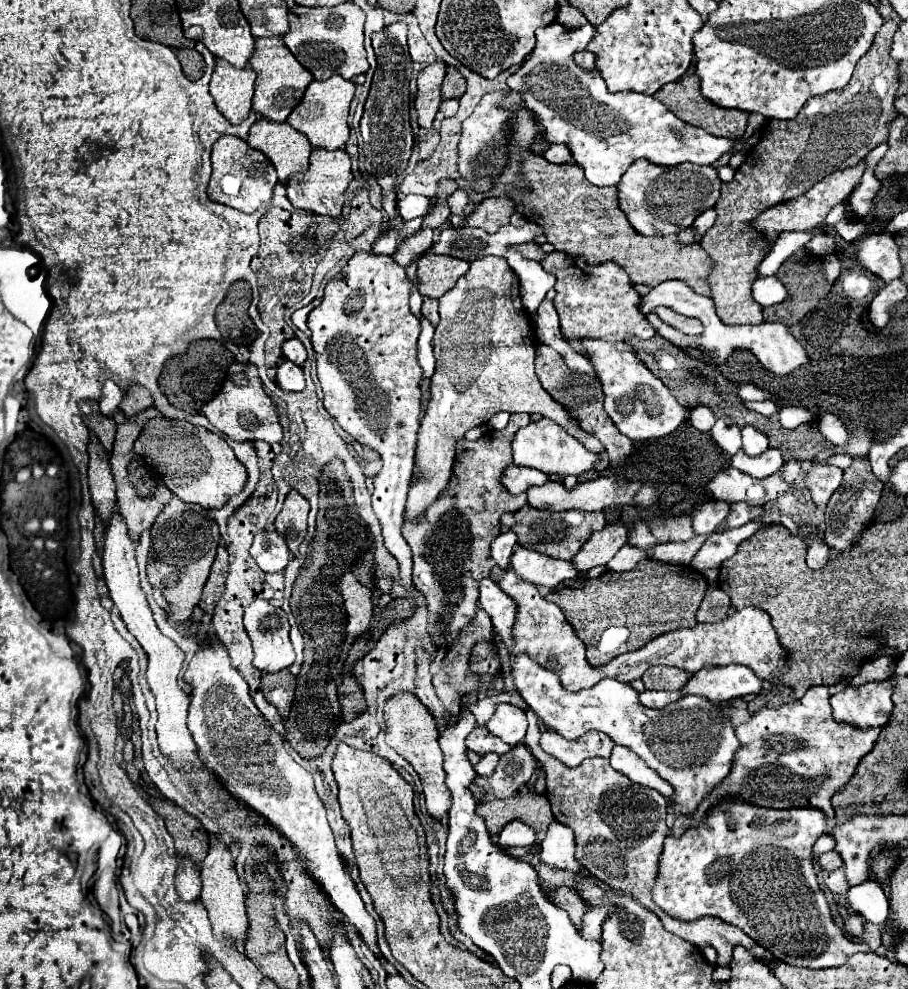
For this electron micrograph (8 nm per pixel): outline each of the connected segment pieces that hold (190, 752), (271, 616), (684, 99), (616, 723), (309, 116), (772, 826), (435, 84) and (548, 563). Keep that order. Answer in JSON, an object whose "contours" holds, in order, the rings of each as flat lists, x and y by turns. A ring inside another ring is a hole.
{"contours":[[[114,511,112,517,108,519,108,525,104,529,104,553,102,553,102,567,104,567,104,579,106,585,110,589,110,597,116,605,116,609,120,611,122,621,126,623,126,629,138,639,138,643,142,645,142,649,148,655,148,683,150,689,156,697,156,709,158,709,158,721,156,721,156,733,158,733,158,743,162,749,162,755,166,755,168,759,174,761,174,767,178,769,186,769,188,765,194,765,198,769,204,769,204,763,198,759,196,753,196,745,192,741,192,735,186,727,186,711,188,711,188,695,180,689,178,685,178,673,184,661,184,653,176,647,174,641,170,641,168,637,164,637,152,617,152,611,148,607,146,595,138,585,138,567,136,567,136,559,134,559,134,543,128,535,126,529,126,521,124,517]],[[256,599,246,611,244,611,244,629,248,637,252,639,254,647,254,667,262,673,278,673,294,663,294,651,288,637,290,625,286,619,286,613,280,607,270,605,264,599]],[[684,75,682,79,674,81,674,83,666,83,660,91,656,91,654,95,656,99,660,99,678,119,696,125,700,129,704,129,706,133,712,133,716,137,726,137,726,139,738,139,744,135,746,127,748,127,748,113,740,111,740,109,722,109,718,105,714,105,712,101,708,101,702,91,700,91,700,79,698,75]],[[526,653,522,655,522,699,548,727,566,739,578,739,586,731,596,729,606,733,616,745,632,749,674,787,670,797,674,813,692,815,702,799,728,777,734,755,742,747,728,715,706,697,684,695,664,709,648,709,638,701,638,693,628,683,610,677,590,689,570,693,562,687,556,673,544,669]],[[332,75,326,81,312,81,302,97,302,101,294,107,294,111,288,115,288,123,304,133,312,147,324,147,328,151,332,149,344,149,346,141,348,141,348,107,350,101,354,97,354,83,342,79,340,75]],[[736,797,722,799,716,803,716,807,712,805,698,825,688,827,680,839,670,835,666,837,652,897,658,907,668,911,678,921,696,921,710,915,722,919,724,923,736,925,750,939,788,965,808,969,842,967,850,955,870,951,870,947,866,947,866,943,848,941,844,931,836,927,830,909,824,907,826,897,818,887,812,863,812,845,818,837,828,833,826,823,826,815,814,807,770,809,754,807,752,803,744,803]],[[432,63,418,75,418,93,414,99,414,109,418,113,418,125,424,129,432,127,434,115,440,107,440,85,446,75,446,63]],[[520,545,514,549,510,565,522,579,528,579,528,583,546,585,546,587,554,587,560,581,578,575,578,571,572,567,570,561,552,559,544,553,536,553]]]}

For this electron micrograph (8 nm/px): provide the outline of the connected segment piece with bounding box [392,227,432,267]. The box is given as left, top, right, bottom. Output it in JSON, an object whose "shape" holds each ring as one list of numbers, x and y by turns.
{"shape":[[424,227,424,229,418,229,414,235,406,237,398,249,394,251,392,259,402,265,402,267,408,267,418,255,422,255,424,251,428,251,428,245,432,245,432,229,430,227]]}

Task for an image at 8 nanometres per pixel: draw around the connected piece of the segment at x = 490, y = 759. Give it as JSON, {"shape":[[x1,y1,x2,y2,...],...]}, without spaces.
{"shape":[[486,753,486,755,478,761,478,765,476,765,474,769,476,769,476,773,478,773,478,775,488,777,488,775,492,775,492,773,494,773,496,763,498,763,498,755,496,755,496,753]]}

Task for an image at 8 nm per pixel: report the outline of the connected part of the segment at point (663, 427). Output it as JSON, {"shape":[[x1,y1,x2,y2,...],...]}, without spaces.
{"shape":[[580,339,580,347,588,351,588,357,602,381,604,387,604,409,608,417,614,421,618,431,632,441,648,441,658,439,672,433,682,421,688,419,690,411,682,407,670,389,654,377,640,359,636,359,634,351,624,343,608,343,608,341,594,341,594,339]]}

